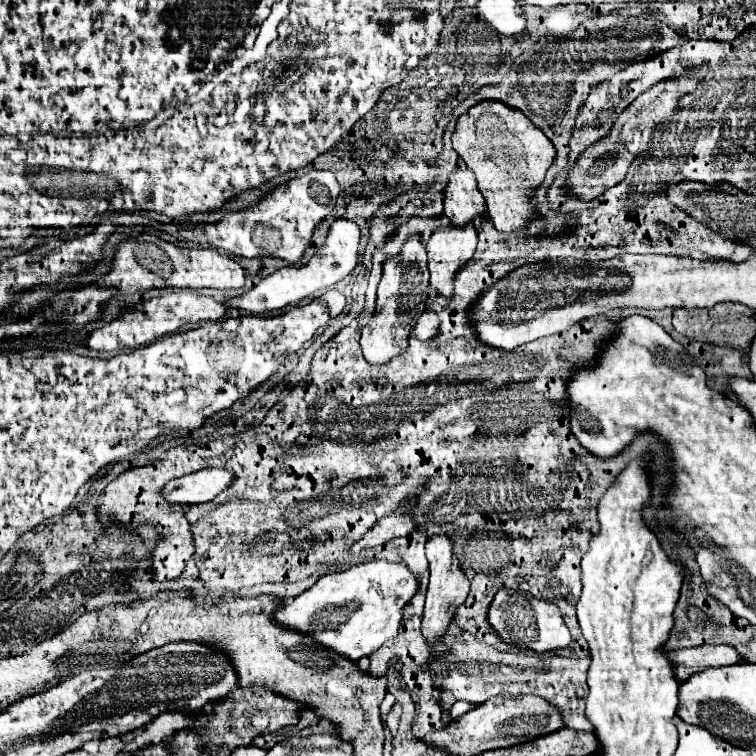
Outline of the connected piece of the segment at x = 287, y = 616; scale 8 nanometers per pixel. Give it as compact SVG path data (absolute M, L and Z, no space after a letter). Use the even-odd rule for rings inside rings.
M371 560L319 578L319 582L307 592L285 600L279 606L275 620L287 628L313 636L323 646L333 648L351 660L359 660L397 636L403 620L403 608L411 602L417 588L417 576L407 564Z

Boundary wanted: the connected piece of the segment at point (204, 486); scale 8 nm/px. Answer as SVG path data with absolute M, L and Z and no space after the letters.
M205 468L201 472L177 478L167 484L169 502L199 504L211 502L233 482L233 474L225 468Z

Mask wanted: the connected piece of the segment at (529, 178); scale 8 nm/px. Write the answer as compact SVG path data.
M493 100L473 106L457 122L453 148L467 168L473 170L479 192L487 202L487 214L499 232L523 230L531 220L541 218L541 212L529 204L529 196L543 184L545 172L555 160L555 148L519 110Z

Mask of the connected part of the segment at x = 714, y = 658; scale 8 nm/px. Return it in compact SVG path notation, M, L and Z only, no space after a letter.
M703 644L695 648L683 648L667 654L677 664L677 680L685 682L691 674L697 674L705 668L721 668L721 666L733 666L741 664L743 658L737 652L735 646L729 644Z

